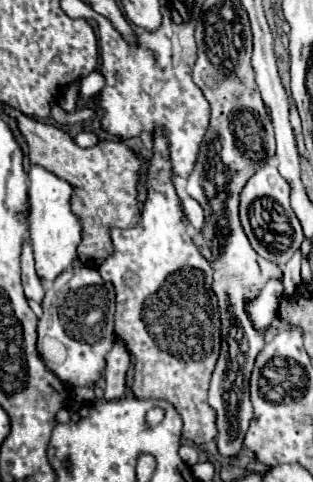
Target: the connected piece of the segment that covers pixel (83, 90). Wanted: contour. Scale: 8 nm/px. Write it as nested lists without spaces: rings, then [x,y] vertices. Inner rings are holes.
[[[94,70],[88,76],[84,76],[78,84],[80,84],[80,88],[78,88],[78,108],[84,108],[90,102],[90,98],[100,94],[100,90],[104,86],[104,78],[102,78],[100,72]]]

